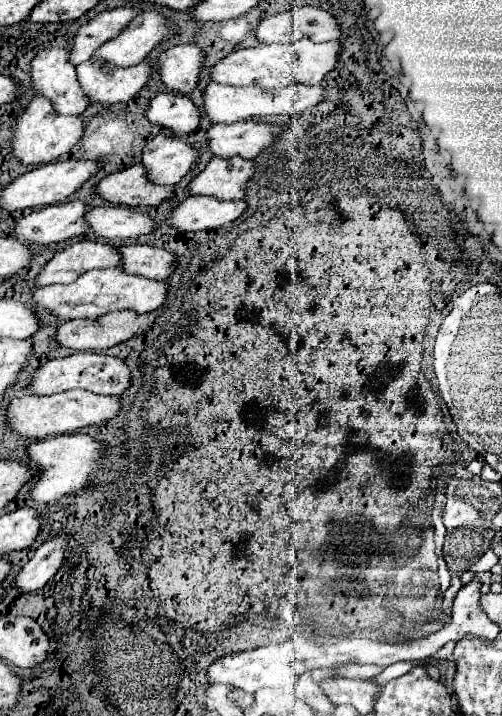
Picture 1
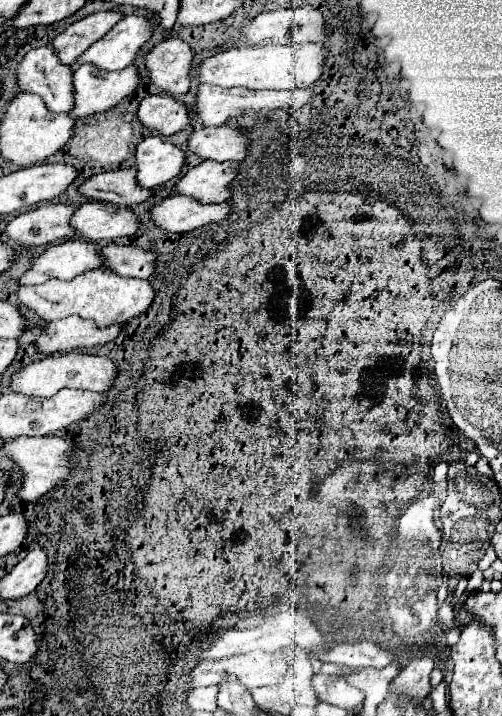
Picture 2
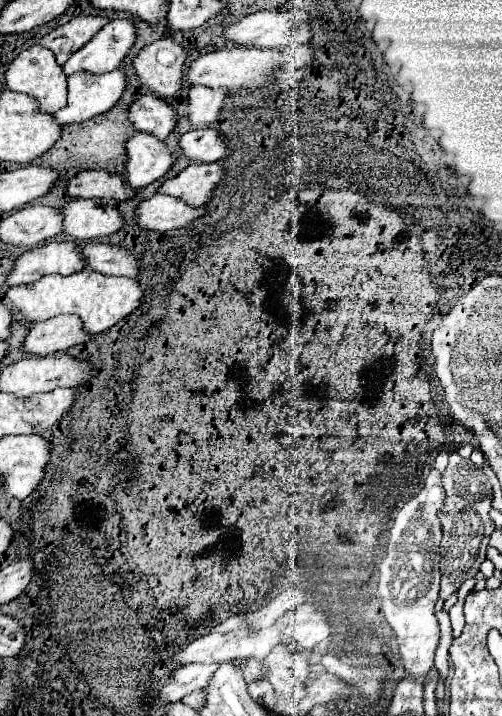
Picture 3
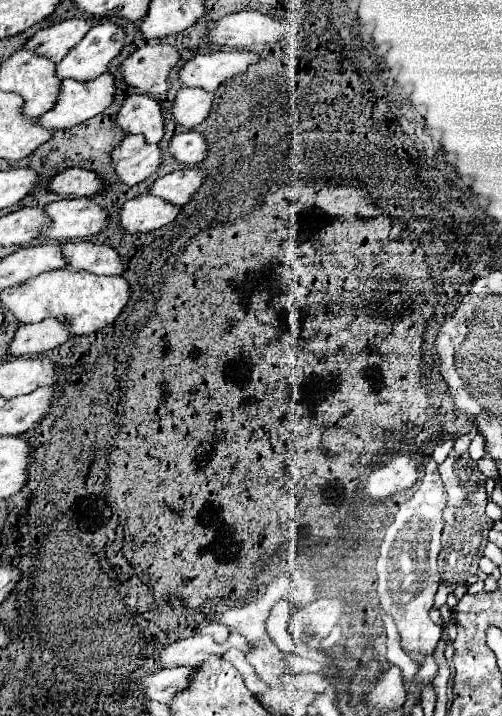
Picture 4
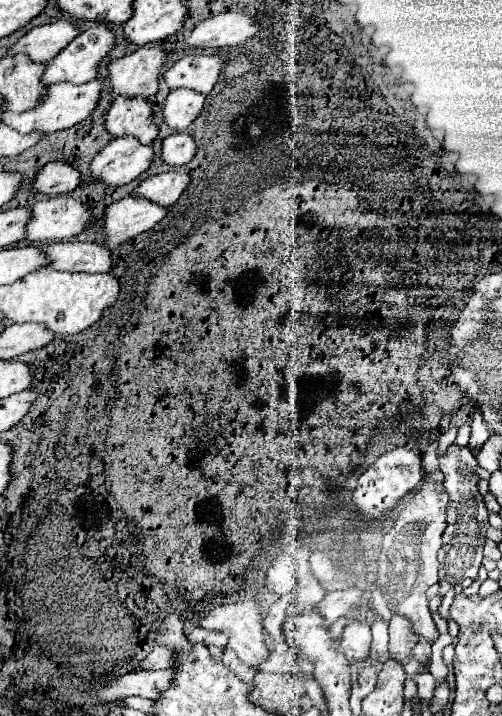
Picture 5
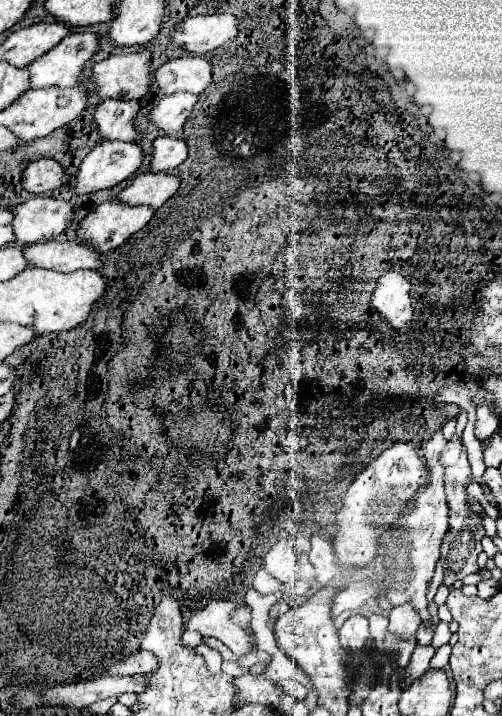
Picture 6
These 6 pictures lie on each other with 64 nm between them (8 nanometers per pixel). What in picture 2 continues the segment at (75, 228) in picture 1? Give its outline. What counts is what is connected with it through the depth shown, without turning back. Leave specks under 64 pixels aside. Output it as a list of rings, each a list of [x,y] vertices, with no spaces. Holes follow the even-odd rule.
[[[42,204],[36,210],[28,210],[28,212],[16,216],[6,226],[6,236],[16,240],[18,244],[24,244],[24,246],[52,244],[56,240],[64,240],[64,238],[74,236],[74,228],[70,226],[72,214],[74,214],[74,206],[72,204]]]

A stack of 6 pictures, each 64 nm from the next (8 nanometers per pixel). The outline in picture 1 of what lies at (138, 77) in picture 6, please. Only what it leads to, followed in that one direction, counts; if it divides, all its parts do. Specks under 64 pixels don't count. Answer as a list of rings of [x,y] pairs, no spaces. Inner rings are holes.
[[[194,44],[174,46],[160,56],[162,82],[180,94],[190,94],[200,82],[200,70],[204,66],[206,52]]]

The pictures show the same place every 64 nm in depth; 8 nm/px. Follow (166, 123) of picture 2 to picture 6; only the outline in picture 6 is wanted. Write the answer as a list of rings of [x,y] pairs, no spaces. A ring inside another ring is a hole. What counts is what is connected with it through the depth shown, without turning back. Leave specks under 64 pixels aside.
[[[106,98],[94,112],[100,134],[106,140],[140,142],[142,134],[136,130],[134,120],[140,112],[140,100],[112,100]]]

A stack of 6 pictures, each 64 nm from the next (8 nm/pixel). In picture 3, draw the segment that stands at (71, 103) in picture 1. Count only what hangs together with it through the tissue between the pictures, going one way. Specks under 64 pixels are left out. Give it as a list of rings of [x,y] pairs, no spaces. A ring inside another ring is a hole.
[[[38,44],[20,52],[20,56],[10,64],[10,68],[6,72],[6,86],[14,92],[24,92],[24,94],[36,98],[40,102],[40,112],[54,114],[60,108],[64,108],[64,104],[66,104],[68,84],[66,84],[64,70],[62,70],[62,66],[56,64],[56,58],[52,52]]]

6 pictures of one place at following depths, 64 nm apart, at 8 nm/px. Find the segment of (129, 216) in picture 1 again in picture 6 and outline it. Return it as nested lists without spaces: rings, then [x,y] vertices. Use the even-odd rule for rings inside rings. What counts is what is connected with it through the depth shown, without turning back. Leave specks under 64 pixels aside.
[[[36,196],[16,206],[14,234],[16,244],[32,246],[36,242],[54,240],[66,232],[74,220],[74,206],[68,200]]]

